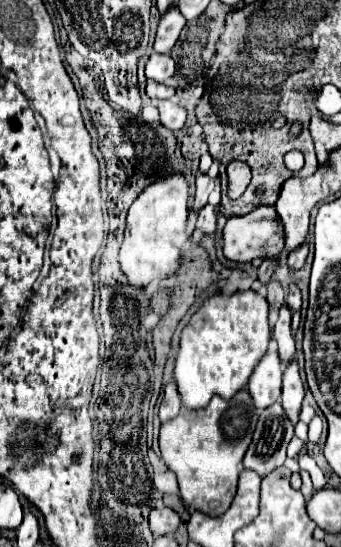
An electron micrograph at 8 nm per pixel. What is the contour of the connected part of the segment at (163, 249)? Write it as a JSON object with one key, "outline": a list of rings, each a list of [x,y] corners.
{"outline":[[[173,172],[149,184],[131,204],[119,264],[133,286],[145,288],[155,278],[171,278],[179,268],[179,250],[187,240],[187,198],[189,184],[185,176],[181,172]]]}

